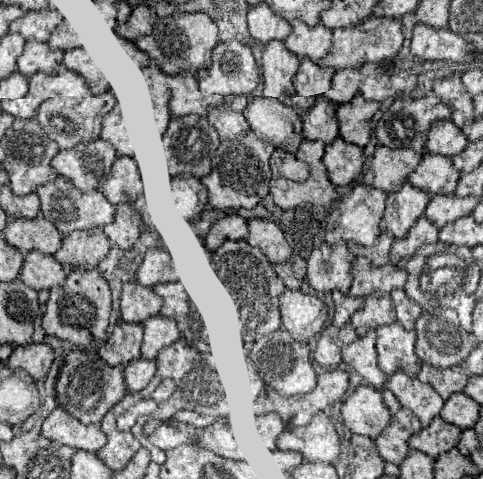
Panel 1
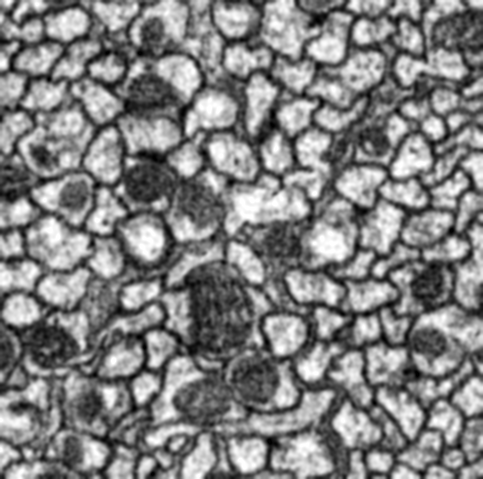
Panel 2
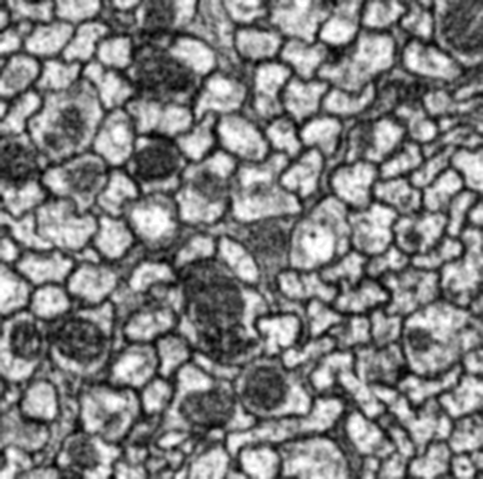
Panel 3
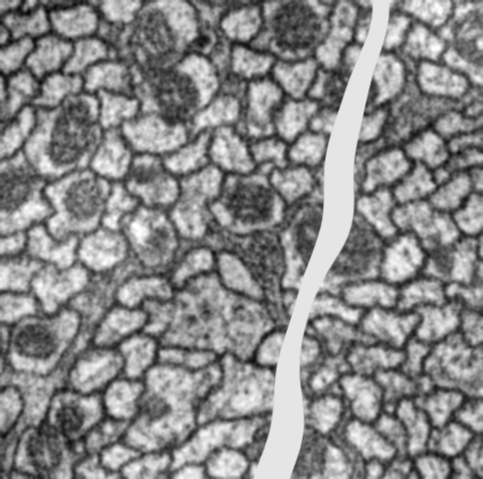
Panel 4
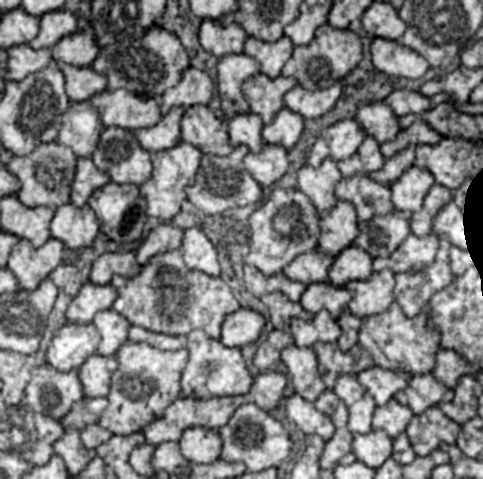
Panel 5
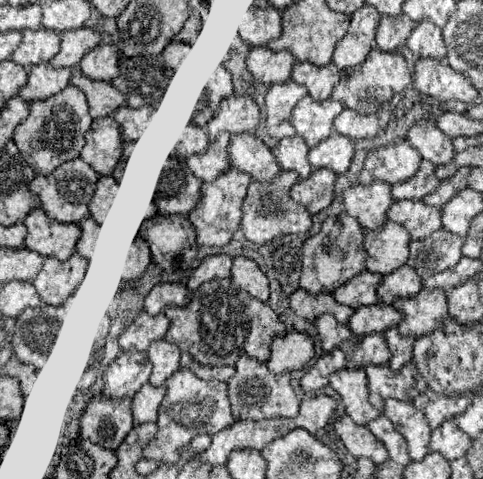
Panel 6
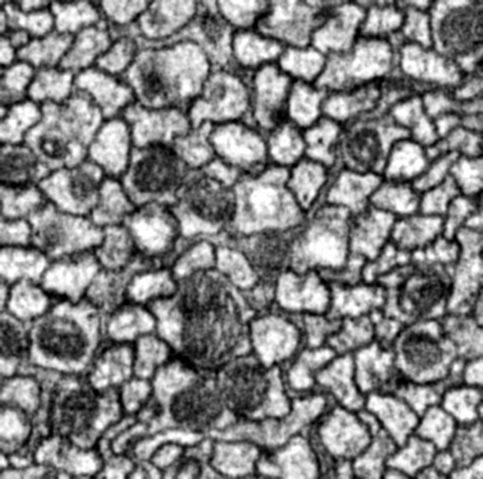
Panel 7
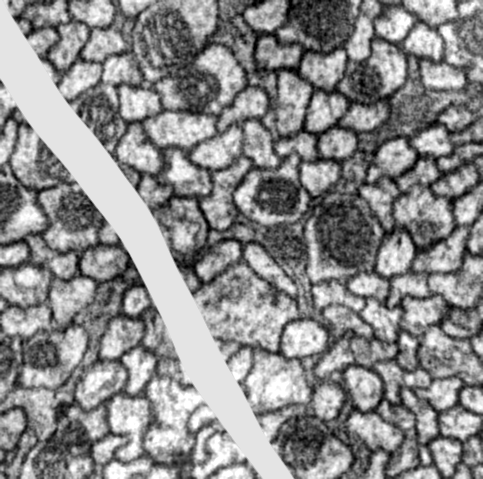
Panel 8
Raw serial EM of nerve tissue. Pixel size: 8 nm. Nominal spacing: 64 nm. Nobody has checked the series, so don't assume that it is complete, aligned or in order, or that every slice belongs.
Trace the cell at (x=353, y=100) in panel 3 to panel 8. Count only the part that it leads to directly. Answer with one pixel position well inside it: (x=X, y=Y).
(x=362, y=119)

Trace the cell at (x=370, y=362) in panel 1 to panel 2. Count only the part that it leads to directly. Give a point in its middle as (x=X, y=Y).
(x=349, y=370)

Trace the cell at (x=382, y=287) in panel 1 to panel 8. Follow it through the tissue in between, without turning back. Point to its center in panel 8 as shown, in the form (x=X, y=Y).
(x=386, y=322)

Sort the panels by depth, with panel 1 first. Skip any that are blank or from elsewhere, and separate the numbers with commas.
1, 7, 2, 3, 6, 5, 4, 8

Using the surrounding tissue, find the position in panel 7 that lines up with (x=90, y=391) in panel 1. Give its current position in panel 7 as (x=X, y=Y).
(x=81, y=416)

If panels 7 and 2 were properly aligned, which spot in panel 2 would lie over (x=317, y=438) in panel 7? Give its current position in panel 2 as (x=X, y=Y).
(x=326, y=430)

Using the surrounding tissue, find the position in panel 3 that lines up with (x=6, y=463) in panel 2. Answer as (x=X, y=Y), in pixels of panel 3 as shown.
(x=15, y=469)

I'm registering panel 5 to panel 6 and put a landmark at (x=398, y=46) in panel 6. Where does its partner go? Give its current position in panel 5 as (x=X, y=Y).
(x=352, y=21)

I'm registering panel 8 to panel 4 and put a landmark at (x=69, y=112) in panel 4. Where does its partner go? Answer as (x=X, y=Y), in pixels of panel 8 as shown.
(x=89, y=101)

